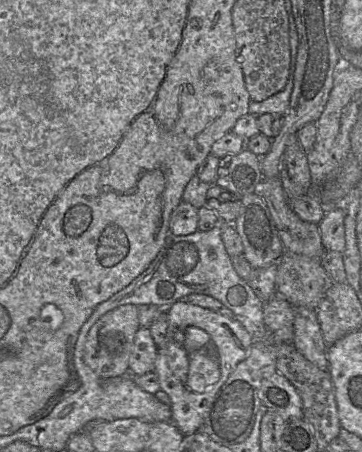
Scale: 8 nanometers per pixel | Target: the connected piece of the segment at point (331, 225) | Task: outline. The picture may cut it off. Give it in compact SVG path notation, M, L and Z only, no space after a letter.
M342 206L326 208L327 213L319 224L322 245L325 250L345 251L345 208Z

